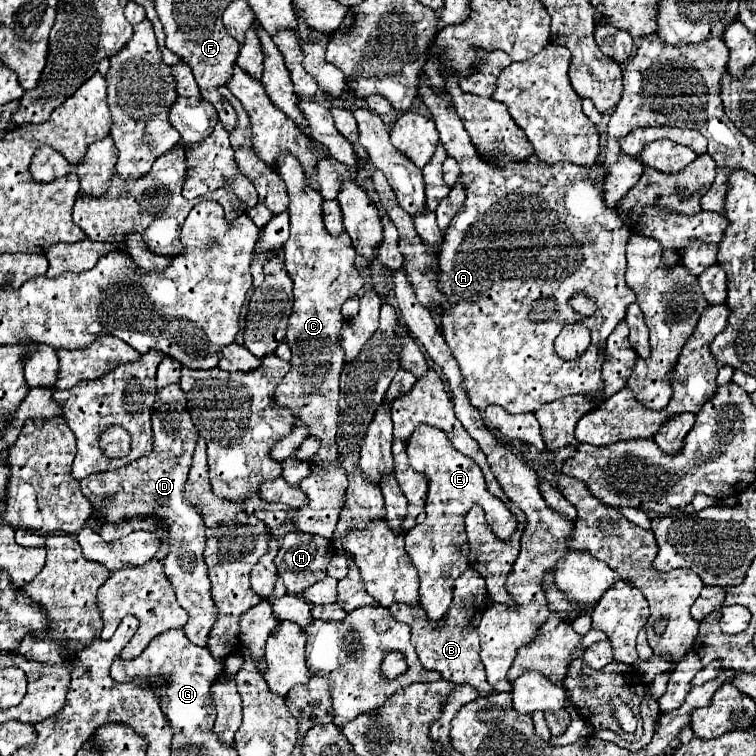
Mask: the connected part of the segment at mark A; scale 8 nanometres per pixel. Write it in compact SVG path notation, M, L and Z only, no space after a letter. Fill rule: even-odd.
M423 72L419 96L433 114L447 154L459 162L459 180L467 190L465 204L443 234L439 250L439 288L453 304L451 312L441 316L443 338L459 364L463 376L461 388L469 402L481 412L489 404L497 404L511 414L537 412L543 404L573 394L589 396L599 404L603 400L601 368L605 362L605 340L625 318L625 308L635 302L635 292L625 284L625 244L629 238L625 238L625 230L621 230L615 212L603 202L605 172L601 164L591 168L569 162L549 166L531 160L509 162L497 168L477 154L461 118L447 110L447 104L427 86ZM577 294L585 294L595 302L597 310L593 316L585 318L569 306L571 298ZM575 322L591 330L591 344L581 358L565 362L555 354L553 342L565 324Z

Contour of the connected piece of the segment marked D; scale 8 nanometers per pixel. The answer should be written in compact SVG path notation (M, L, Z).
M171 384L171 386L165 386L159 390L157 402L153 406L151 426L153 426L153 450L149 456L143 456L141 460L135 460L119 470L107 470L107 472L85 476L81 480L81 492L93 504L99 518L109 520L113 524L117 524L121 520L131 520L137 516L165 520L165 526L169 528L169 554L165 556L163 566L165 566L165 574L167 574L169 582L173 584L173 588L177 592L179 604L189 612L189 620L187 620L183 630L193 644L207 646L207 634L209 634L213 620L217 616L217 608L211 600L211 584L209 584L209 576L207 576L207 564L203 560L205 526L203 526L203 520L201 520L201 514L197 512L197 508L193 508L189 504L189 500L185 500L185 480L187 480L187 472L189 472L189 464L191 464L191 456L193 456L193 450L197 444L199 432L191 422L191 416L187 412L185 394L177 384Z

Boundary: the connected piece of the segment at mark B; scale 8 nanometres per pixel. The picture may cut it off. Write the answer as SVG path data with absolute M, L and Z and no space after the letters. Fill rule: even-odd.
M465 570L453 586L453 604L441 622L431 622L423 608L411 608L407 604L389 606L392 616L411 628L411 644L425 670L437 670L445 680L455 684L471 684L481 696L489 696L493 690L485 680L485 668L479 660L479 636L475 626L485 612L485 580L475 570Z

